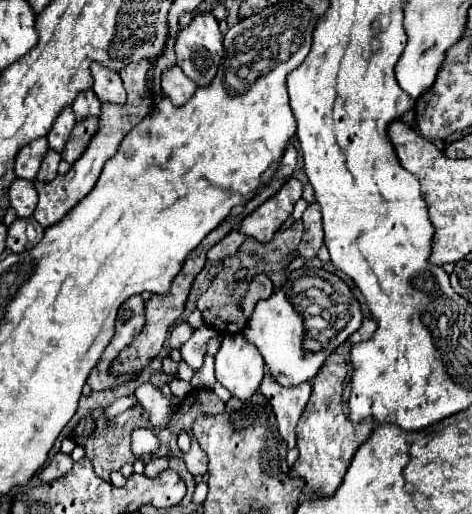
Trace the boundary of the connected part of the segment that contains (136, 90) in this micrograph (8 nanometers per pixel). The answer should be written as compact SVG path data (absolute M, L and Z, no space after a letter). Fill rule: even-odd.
M136 62L132 66L126 66L122 72L120 72L120 78L124 82L124 88L126 88L126 94L128 94L128 100L124 106L112 106L112 104L102 104L102 114L100 114L100 128L98 128L98 134L92 138L92 142L88 144L86 152L82 154L82 158L70 168L68 174L54 178L50 184L40 184L40 182L34 182L36 184L36 190L38 190L38 196L40 196L40 202L38 202L38 208L34 212L34 218L36 222L42 226L42 228L48 228L52 224L56 224L58 220L62 220L96 184L104 164L108 158L112 158L118 150L118 144L122 142L122 138L136 126L144 120L146 114L150 114L152 110L152 90L148 88L146 84L146 72L150 68L150 62Z

